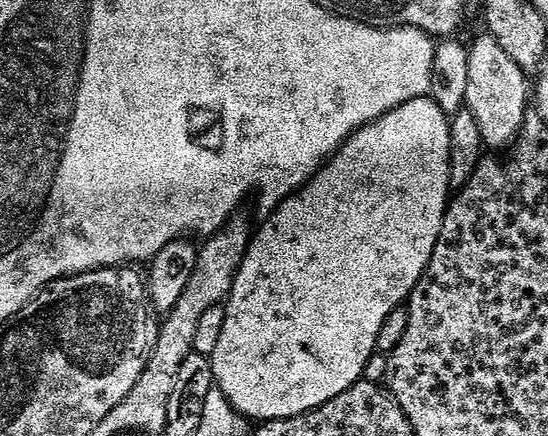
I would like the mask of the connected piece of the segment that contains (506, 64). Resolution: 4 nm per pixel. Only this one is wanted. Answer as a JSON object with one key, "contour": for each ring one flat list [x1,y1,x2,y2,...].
{"contour":[[482,34,476,38,467,48,467,57,469,58,469,90,467,91,467,103,465,107,477,118,477,127,481,130,484,149,503,148,510,149,515,143,515,137,523,125,523,120,529,115,529,76,523,71,501,46,489,34]]}

